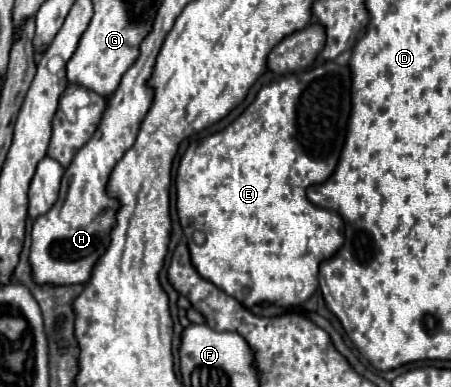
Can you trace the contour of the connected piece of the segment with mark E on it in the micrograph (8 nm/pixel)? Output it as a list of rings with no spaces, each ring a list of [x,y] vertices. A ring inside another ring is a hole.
[[[326,62],[318,68],[308,70],[308,72],[290,74],[290,76],[284,76],[276,82],[270,82],[270,84],[260,88],[256,100],[232,124],[228,124],[224,130],[208,136],[208,140],[202,138],[202,140],[190,142],[188,150],[184,152],[184,156],[180,160],[178,174],[176,174],[178,218],[180,218],[180,224],[182,224],[182,230],[188,238],[190,254],[194,252],[192,254],[194,256],[194,268],[204,280],[212,282],[214,286],[218,286],[220,290],[224,290],[226,294],[236,298],[246,308],[252,308],[254,304],[260,304],[260,302],[272,302],[272,304],[286,306],[286,308],[304,304],[318,288],[318,266],[320,266],[320,262],[332,258],[340,250],[340,246],[344,244],[344,236],[342,236],[344,222],[342,222],[340,214],[336,214],[332,210],[318,208],[312,202],[308,202],[306,188],[310,184],[324,182],[334,172],[334,168],[338,164],[338,158],[340,158],[340,152],[342,152],[342,146],[344,146],[344,140],[346,140],[346,126],[348,126],[348,116],[350,116],[350,106],[352,106],[352,102],[350,102],[350,84],[352,84],[352,80],[350,80],[348,66],[340,66],[336,62]],[[196,230],[204,232],[204,236],[206,236],[206,242],[202,246],[192,242],[192,234]]]

